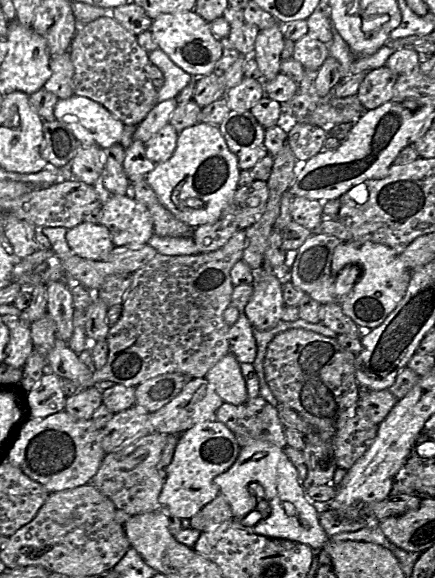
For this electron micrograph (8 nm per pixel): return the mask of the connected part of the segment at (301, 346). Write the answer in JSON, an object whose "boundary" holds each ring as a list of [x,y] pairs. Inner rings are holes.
{"boundary":[[[302,328],[279,333],[267,347],[264,370],[272,393],[279,403],[294,409],[315,428],[315,433],[304,437],[302,454],[307,475],[302,486],[305,490],[331,484],[338,468],[333,438],[337,430],[355,415],[359,400],[355,358],[356,354],[343,348],[336,339]]]}

